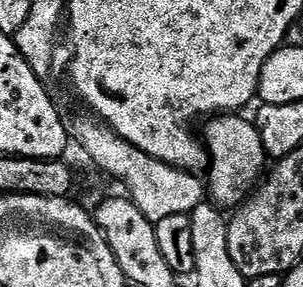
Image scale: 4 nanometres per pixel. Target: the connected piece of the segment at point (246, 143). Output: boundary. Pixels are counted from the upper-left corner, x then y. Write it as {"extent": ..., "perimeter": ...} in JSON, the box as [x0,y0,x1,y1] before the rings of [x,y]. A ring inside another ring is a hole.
{"extent":[204,114,268,209],"perimeter":[[[239,114],[218,115],[205,124],[204,143],[210,156],[206,189],[211,202],[222,209],[237,208],[246,200],[261,178],[264,161],[268,159],[257,126],[241,117]]]}

